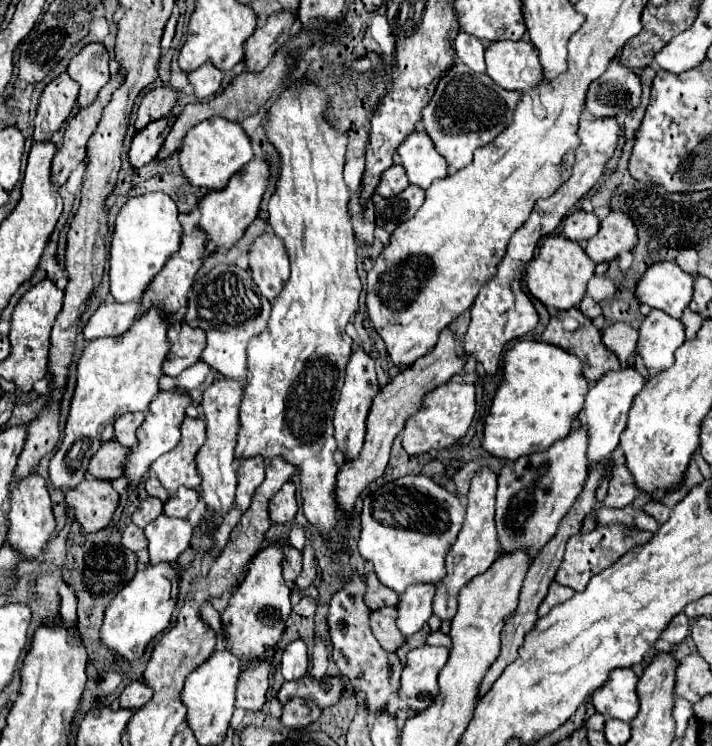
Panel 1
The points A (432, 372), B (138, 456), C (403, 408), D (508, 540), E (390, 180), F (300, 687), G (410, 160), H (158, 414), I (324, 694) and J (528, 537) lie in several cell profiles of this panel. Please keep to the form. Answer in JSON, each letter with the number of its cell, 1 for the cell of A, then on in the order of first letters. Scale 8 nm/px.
{"A":1,"B":2,"C":1,"D":3,"E":4,"F":5,"G":6,"H":2,"I":5,"J":3}

